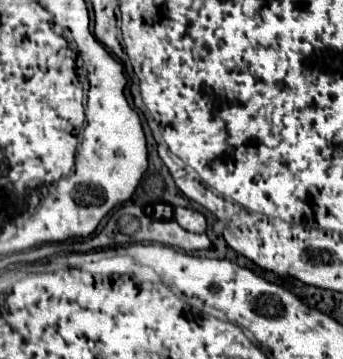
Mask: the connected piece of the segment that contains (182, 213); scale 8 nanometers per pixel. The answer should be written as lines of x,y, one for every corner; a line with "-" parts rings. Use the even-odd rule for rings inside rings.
174,208
174,220
188,232
204,234
206,232
206,218
190,208

